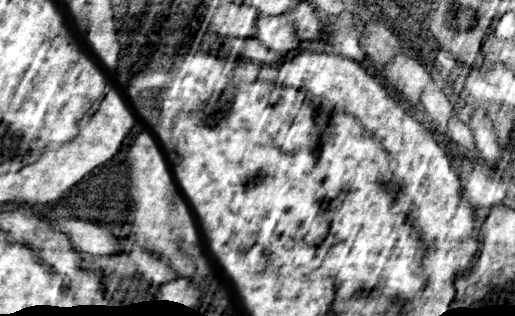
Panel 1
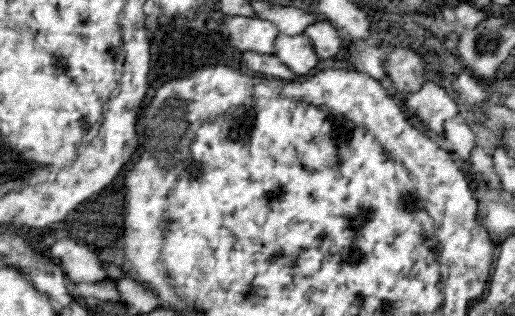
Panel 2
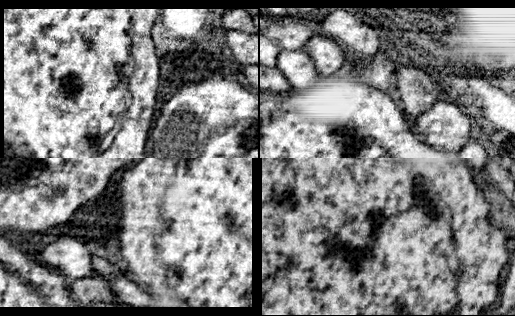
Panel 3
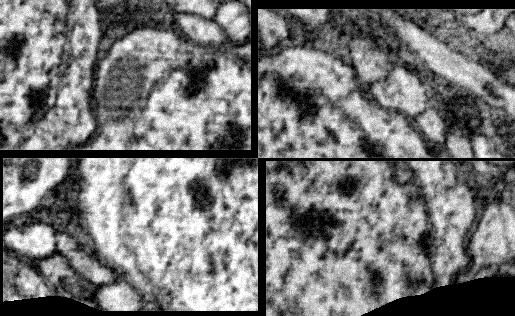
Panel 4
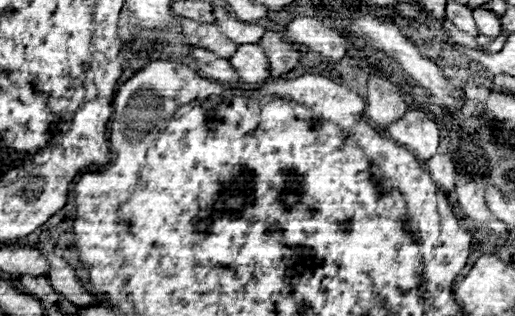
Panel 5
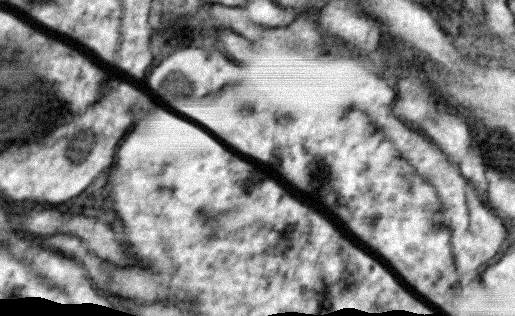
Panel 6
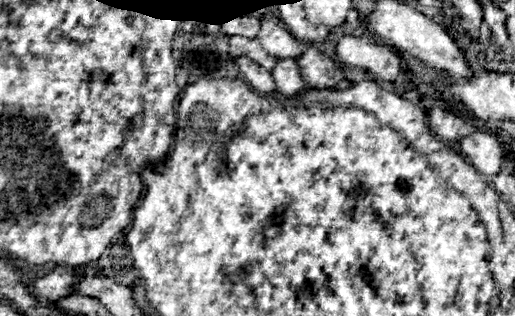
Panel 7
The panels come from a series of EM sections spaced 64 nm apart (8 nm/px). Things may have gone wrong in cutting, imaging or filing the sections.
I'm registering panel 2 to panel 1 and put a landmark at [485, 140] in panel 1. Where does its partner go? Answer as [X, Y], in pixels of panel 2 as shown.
[502, 165]

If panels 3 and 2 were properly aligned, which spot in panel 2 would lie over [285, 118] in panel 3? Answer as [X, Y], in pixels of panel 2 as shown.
[277, 104]

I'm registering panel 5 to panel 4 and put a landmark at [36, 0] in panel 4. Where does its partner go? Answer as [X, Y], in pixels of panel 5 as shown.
[61, 26]

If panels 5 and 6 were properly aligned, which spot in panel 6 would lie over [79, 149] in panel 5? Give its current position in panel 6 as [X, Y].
[128, 107]

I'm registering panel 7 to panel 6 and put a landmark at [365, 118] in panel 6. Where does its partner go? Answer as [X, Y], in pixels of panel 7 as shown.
[395, 135]

